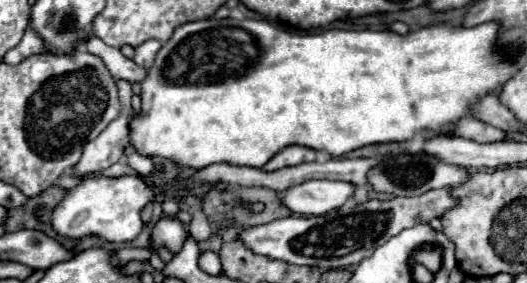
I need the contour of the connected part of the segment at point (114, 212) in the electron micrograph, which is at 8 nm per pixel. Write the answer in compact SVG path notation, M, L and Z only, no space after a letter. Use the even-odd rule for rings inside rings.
M123 176L123 178L85 178L77 188L69 190L63 202L53 212L53 228L61 236L81 238L85 234L95 234L107 242L129 242L141 228L141 208L155 198L155 190L147 186L141 178Z

